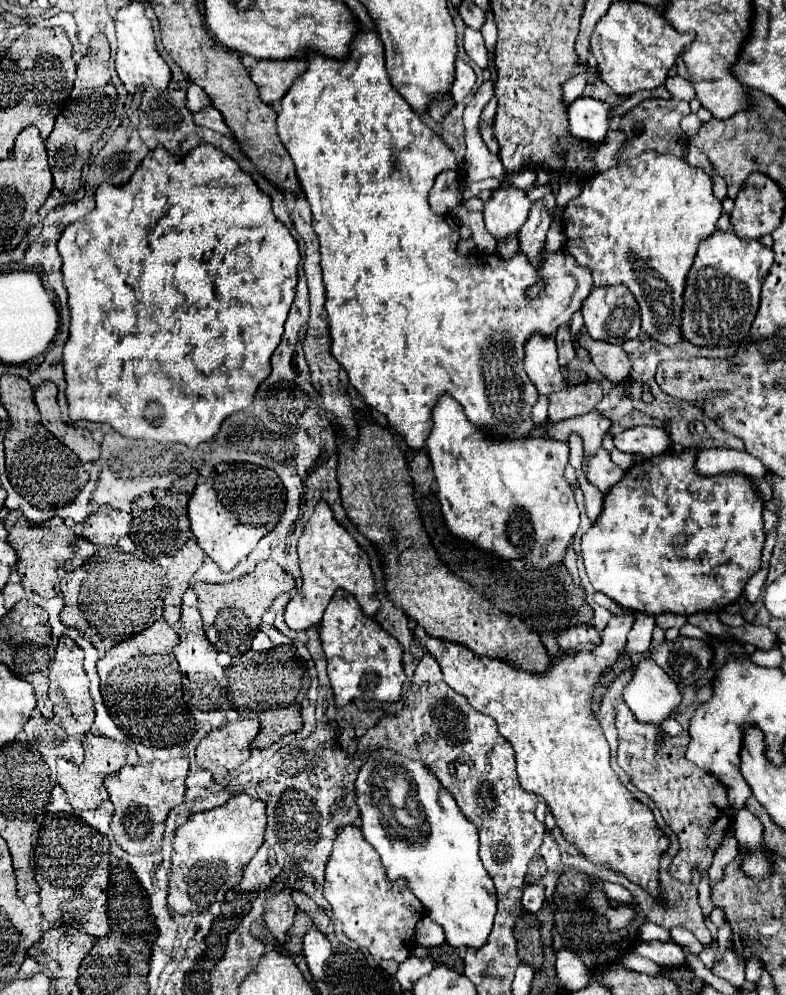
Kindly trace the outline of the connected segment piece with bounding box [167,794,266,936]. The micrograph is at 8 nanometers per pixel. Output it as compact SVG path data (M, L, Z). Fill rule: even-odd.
M246 794L234 796L224 806L214 810L190 816L190 820L176 830L170 892L167 896L169 908L178 914L189 914L188 920L200 920L202 934L207 936L208 918L212 918L213 924L215 917L203 911L214 902L222 902L226 892L238 886L246 864L254 858L260 844L264 842L264 830L266 810L264 806L256 806L256 798ZM196 912L199 913L190 915Z

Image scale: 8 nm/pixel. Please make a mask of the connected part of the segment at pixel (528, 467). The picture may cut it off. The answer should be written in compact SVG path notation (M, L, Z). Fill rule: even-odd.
M450 394L440 396L432 412L432 420L434 428L428 438L428 456L432 460L438 484L438 500L448 530L456 538L472 542L478 550L494 552L502 560L520 558L532 570L548 570L550 566L560 564L580 524L580 512L576 508L574 492L564 476L564 466L570 454L568 444L546 438L524 438L524 440L488 438L484 432L468 424L464 410Z

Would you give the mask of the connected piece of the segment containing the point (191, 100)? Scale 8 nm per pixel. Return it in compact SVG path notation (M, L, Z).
M190 82L190 86L188 86L188 102L186 102L188 110L190 110L190 112L200 112L200 110L208 108L210 104L212 104L212 102L210 102L208 94L202 92L200 86L196 86L194 82Z

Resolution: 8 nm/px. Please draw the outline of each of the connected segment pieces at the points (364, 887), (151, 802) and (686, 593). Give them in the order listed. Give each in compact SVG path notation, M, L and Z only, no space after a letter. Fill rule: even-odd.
M340 828L332 854L326 864L324 898L330 902L334 916L342 922L344 934L360 948L366 948L374 958L402 962L402 954L412 948L416 922L424 918L426 910L404 886L404 882L390 882L378 852L364 840L360 828Z
M180 758L168 762L152 762L146 766L124 766L118 774L106 778L104 786L110 794L110 802L114 804L114 818L112 818L112 832L118 842L118 848L124 848L130 854L152 854L160 852L164 822L168 812L184 800L182 782L188 778L188 762L182 766ZM156 824L158 840L150 840L150 828Z
M684 448L682 454L660 454L656 458L646 458L642 462L636 462L632 468L626 470L626 474L622 476L620 482L616 482L608 494L604 496L604 508L600 512L600 516L592 522L592 526L582 534L582 558L584 558L584 568L586 574L594 586L596 592L606 594L608 598L612 598L618 606L622 606L624 610L630 612L646 612L650 616L658 616L664 612L670 614L682 614L682 616L690 616L694 612L720 612L722 608L726 608L728 604L734 604L740 600L740 596L744 594L744 586L748 582L748 578L760 568L762 564L762 548L764 548L764 520L762 520L762 510L764 510L764 502L756 490L756 484L750 476L742 474L742 472L728 472L728 474L716 474L716 476L702 476L698 474L698 470L694 468L696 464L696 454L698 448Z

